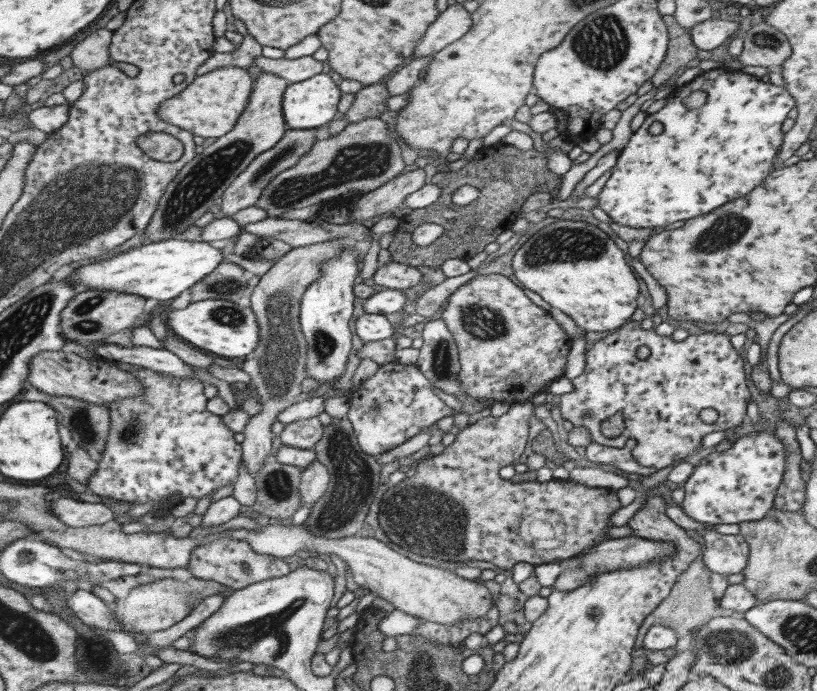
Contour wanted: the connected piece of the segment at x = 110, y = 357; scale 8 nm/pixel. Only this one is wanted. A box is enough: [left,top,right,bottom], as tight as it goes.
[93,343,194,378]

